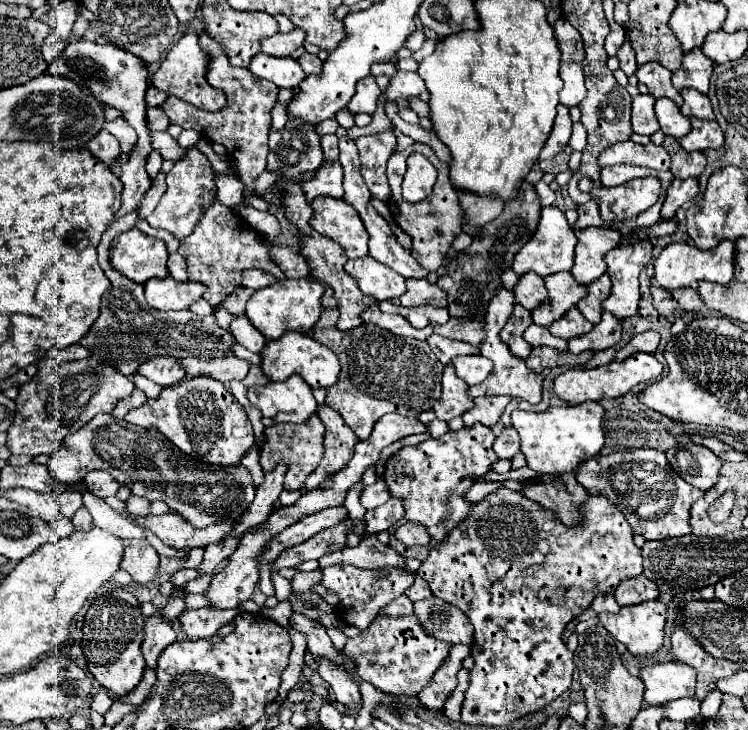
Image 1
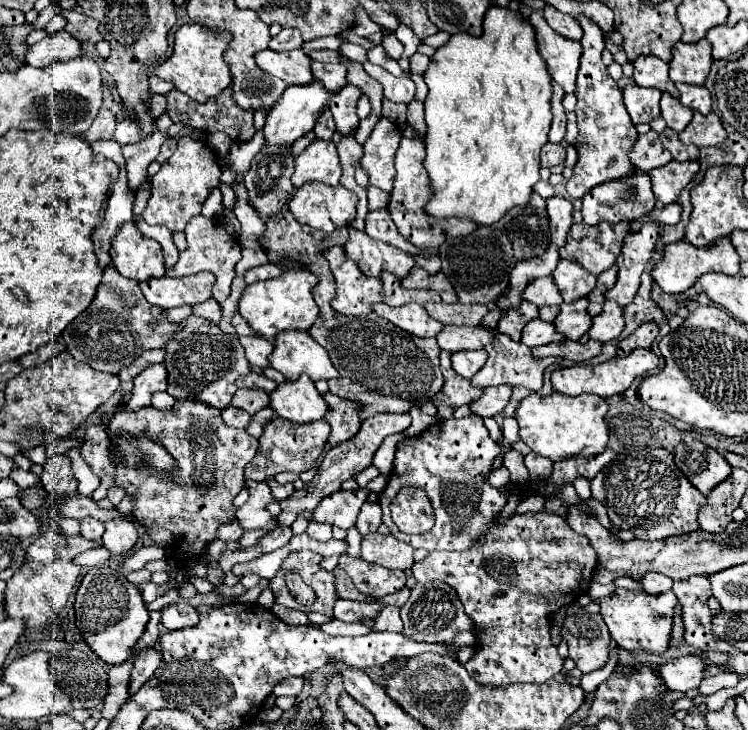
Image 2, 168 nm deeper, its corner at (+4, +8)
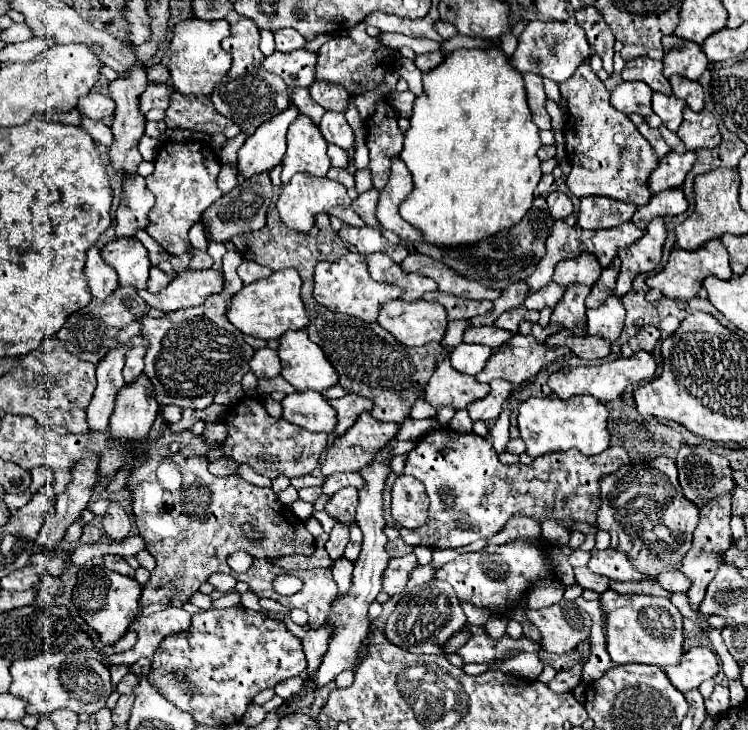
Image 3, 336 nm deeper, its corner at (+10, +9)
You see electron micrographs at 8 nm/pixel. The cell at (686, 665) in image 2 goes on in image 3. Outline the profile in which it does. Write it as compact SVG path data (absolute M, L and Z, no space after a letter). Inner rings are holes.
M698 646L690 648L678 666L668 666L664 672L680 692L688 692L696 690L704 680L714 678L720 672L720 666L714 650Z

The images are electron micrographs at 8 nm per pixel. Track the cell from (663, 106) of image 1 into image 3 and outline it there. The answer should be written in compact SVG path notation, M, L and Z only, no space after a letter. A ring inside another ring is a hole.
M654 92L652 96L652 110L662 118L662 124L676 132L678 126L682 124L682 110L684 110L686 102L678 100L676 96L664 96L660 92Z

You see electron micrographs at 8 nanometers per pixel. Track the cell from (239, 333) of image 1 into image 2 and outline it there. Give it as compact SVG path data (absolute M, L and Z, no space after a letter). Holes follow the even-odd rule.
M248 335L248 337L240 337L240 343L246 349L246 357L252 365L258 365L262 369L268 367L268 355L274 349L274 345L268 339L260 335Z

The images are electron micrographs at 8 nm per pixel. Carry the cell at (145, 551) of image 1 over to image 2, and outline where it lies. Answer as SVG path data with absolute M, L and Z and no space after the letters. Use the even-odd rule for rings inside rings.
M114 519L106 523L106 531L102 537L104 547L114 555L126 555L138 541L136 525L124 519Z

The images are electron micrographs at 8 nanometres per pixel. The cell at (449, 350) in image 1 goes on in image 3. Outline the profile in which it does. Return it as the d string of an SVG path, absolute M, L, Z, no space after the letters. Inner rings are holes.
M480 326L480 328L468 328L464 332L464 342L484 344L484 346L490 346L496 350L502 344L506 344L512 336L514 336L514 332L506 332L506 330L500 330L496 326Z

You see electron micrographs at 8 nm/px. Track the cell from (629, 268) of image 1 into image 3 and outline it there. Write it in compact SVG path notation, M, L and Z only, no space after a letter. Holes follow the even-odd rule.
M654 218L648 226L648 232L636 240L632 246L618 252L622 260L620 274L616 278L616 296L624 296L632 288L632 280L642 272L652 272L662 258L662 246L666 240L666 226L662 218Z

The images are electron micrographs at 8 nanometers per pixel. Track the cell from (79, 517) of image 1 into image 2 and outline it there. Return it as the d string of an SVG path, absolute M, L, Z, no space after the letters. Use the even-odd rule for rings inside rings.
M84 517L84 521L80 521L80 535L86 539L100 541L104 535L104 523L96 521L94 517Z

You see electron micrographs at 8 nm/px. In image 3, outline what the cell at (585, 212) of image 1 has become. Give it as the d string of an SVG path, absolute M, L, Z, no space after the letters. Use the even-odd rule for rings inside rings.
M586 196L582 198L578 212L578 226L586 230L614 228L630 220L636 212L634 204L622 204L606 196Z

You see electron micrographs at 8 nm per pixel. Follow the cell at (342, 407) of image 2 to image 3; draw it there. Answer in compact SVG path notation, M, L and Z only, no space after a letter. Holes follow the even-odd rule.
M348 394L344 398L336 398L336 400L328 400L328 404L338 412L338 426L336 426L336 436L344 434L354 422L356 418L364 412L372 408L372 400L362 398L358 394Z

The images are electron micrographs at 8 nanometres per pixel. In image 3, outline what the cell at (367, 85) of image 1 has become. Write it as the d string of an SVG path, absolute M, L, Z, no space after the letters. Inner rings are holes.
M326 112L322 116L318 128L320 128L320 132L328 144L336 144L344 150L350 150L354 146L354 134L352 134L352 128L348 126L344 114Z

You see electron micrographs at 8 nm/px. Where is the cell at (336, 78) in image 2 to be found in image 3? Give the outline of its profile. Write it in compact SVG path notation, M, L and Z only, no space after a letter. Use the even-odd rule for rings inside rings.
M314 82L310 86L312 98L324 108L332 112L346 112L348 110L348 92L338 84L326 84L326 82Z

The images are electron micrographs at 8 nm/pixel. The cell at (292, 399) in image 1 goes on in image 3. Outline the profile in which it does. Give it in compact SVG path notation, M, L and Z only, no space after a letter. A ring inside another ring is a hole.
M294 392L282 400L284 418L310 432L332 434L336 428L336 412L318 392Z

